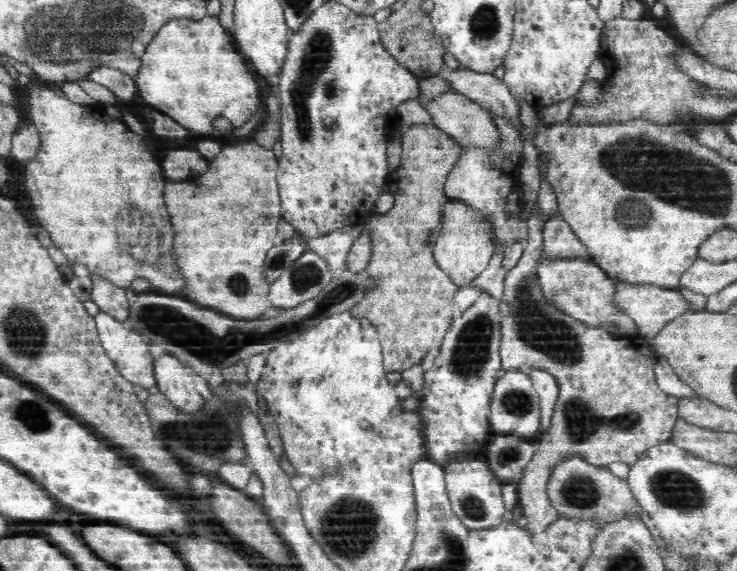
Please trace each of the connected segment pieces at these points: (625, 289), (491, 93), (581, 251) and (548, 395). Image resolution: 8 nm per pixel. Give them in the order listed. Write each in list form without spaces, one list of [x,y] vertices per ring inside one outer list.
[[[618,284],[619,301],[623,310],[633,319],[635,327],[638,328],[643,339],[653,337],[664,326],[671,324],[674,320],[699,313],[717,314],[710,307],[692,306],[677,289],[666,289],[653,287],[652,285],[633,287],[630,284]]]
[[[442,66],[432,76],[447,84],[450,90],[469,98],[482,108],[492,107],[492,111],[515,117],[520,130],[522,129],[518,117],[519,105],[515,104],[503,81],[493,74],[480,74],[468,69],[449,69]]]
[[[557,207],[548,218],[543,230],[543,249],[549,256],[588,256],[588,250],[577,238],[574,229]]]
[[[532,368],[529,375],[540,397],[542,419],[540,434],[543,434],[545,430],[548,430],[556,404],[559,403],[560,387],[556,377],[544,369]]]

